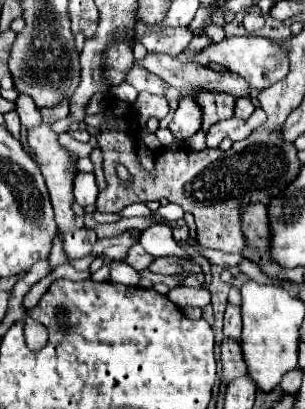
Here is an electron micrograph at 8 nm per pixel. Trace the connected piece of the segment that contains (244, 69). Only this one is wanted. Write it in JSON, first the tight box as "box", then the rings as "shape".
{"box":[195,36,289,92],"shape":[[[231,36],[231,38],[223,38],[219,44],[211,44],[203,52],[199,52],[195,62],[201,64],[201,66],[207,66],[209,62],[217,62],[217,64],[225,66],[229,72],[235,72],[241,78],[245,78],[253,92],[261,92],[261,90],[273,86],[275,82],[283,80],[285,74],[289,72],[287,50],[279,48],[279,44],[273,42],[271,38],[259,38],[259,36]]]}

